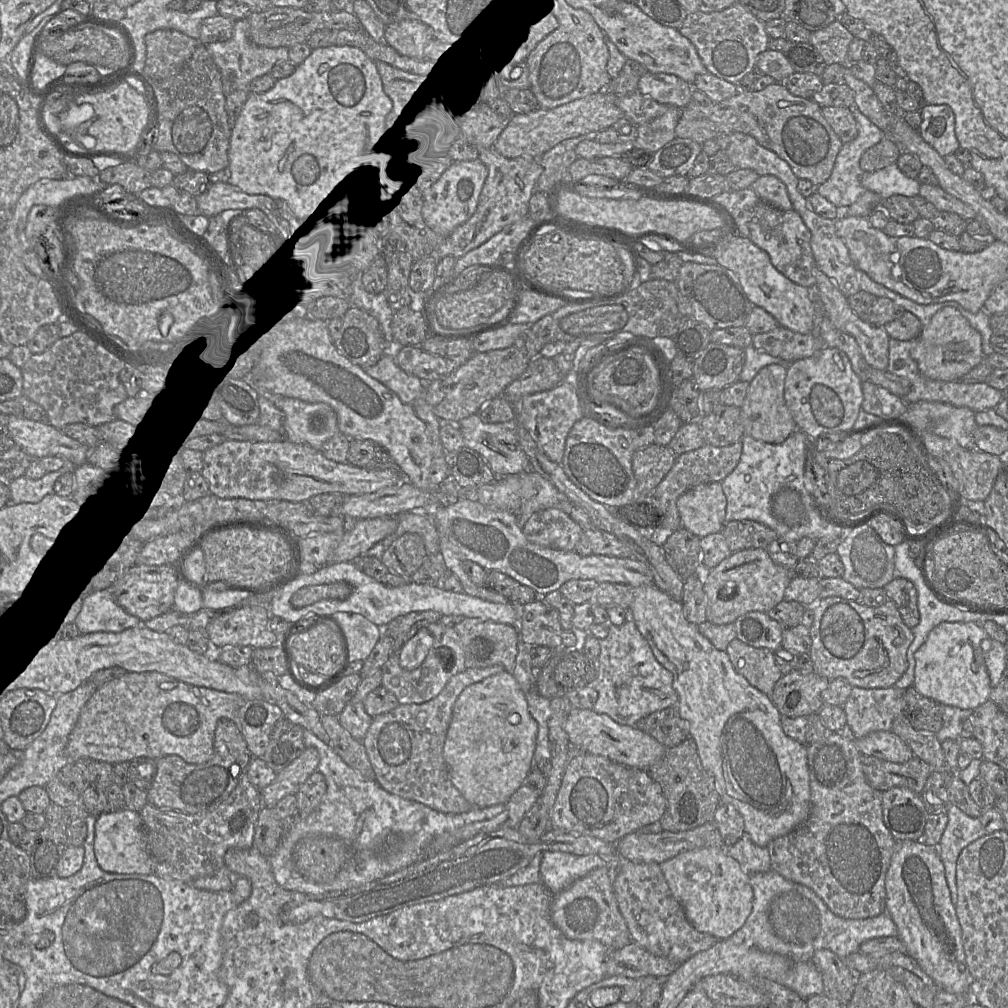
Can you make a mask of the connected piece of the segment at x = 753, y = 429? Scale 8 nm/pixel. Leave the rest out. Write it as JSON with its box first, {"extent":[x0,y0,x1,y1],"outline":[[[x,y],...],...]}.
{"extent":[740,364,798,444],"outline":[[[770,364],[763,367],[749,383],[740,407],[744,435],[767,443],[780,444],[798,429],[784,399],[786,372],[785,366]]]}

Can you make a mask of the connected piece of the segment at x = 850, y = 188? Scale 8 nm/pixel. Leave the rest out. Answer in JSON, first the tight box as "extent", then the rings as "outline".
{"extent":[816,105,921,212],"outline":[[[855,105],[850,109],[857,121],[858,135],[851,142],[842,145],[830,177],[827,181],[817,186],[816,191],[832,202],[840,212],[855,203],[866,191],[877,193],[882,200],[893,195],[904,195],[909,198],[919,195],[921,185],[919,180],[906,176],[900,171],[896,163],[874,172],[865,172],[861,169],[860,159],[862,154],[879,143],[884,138],[884,132],[862,114]]]}

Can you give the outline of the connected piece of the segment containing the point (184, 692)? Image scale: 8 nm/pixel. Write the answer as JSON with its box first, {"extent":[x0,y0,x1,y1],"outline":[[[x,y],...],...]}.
{"extent":[67,672,244,765],"outline":[[[124,672],[118,678],[97,687],[86,702],[69,735],[67,757],[72,763],[89,758],[114,765],[120,762],[130,763],[137,758],[157,760],[176,755],[188,764],[205,763],[213,757],[214,734],[220,719],[233,721],[241,731],[239,709],[244,700],[236,693],[193,686],[159,672]]]}

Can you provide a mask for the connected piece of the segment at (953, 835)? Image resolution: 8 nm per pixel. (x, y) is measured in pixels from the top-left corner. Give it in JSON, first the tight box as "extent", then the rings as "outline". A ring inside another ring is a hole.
{"extent":[938,806,987,903],"outline":[[[957,806],[947,808],[948,823],[938,844],[952,903],[957,901],[956,863],[961,851],[970,843],[987,835],[979,818],[972,818]]]}

